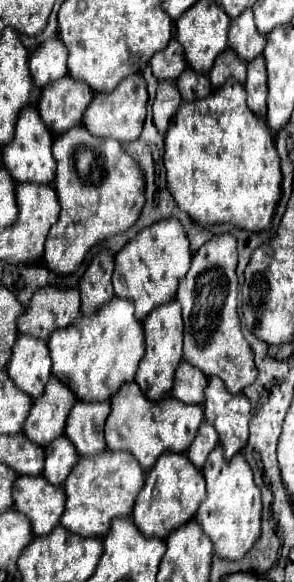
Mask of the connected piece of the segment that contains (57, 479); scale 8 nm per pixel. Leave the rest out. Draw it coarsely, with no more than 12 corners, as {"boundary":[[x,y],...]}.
{"boundary":[[65,436],[45,446],[43,476],[61,486],[79,454]]}

